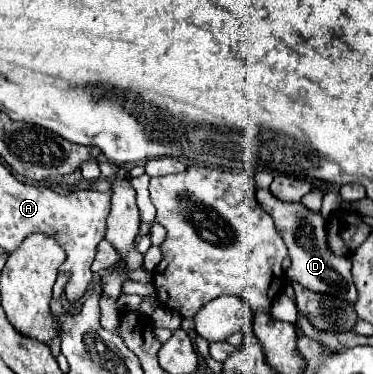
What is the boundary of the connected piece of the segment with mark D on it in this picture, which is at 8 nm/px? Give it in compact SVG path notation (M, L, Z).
M267 189L257 191L257 201L265 211L275 219L277 231L281 231L281 237L285 239L285 245L289 249L291 267L287 269L287 279L301 283L307 289L327 293L333 297L341 297L349 303L355 303L357 289L351 279L351 257L349 255L337 255L329 249L327 243L327 229L325 221L319 213L311 213L301 203L281 203L279 199L273 199Z

